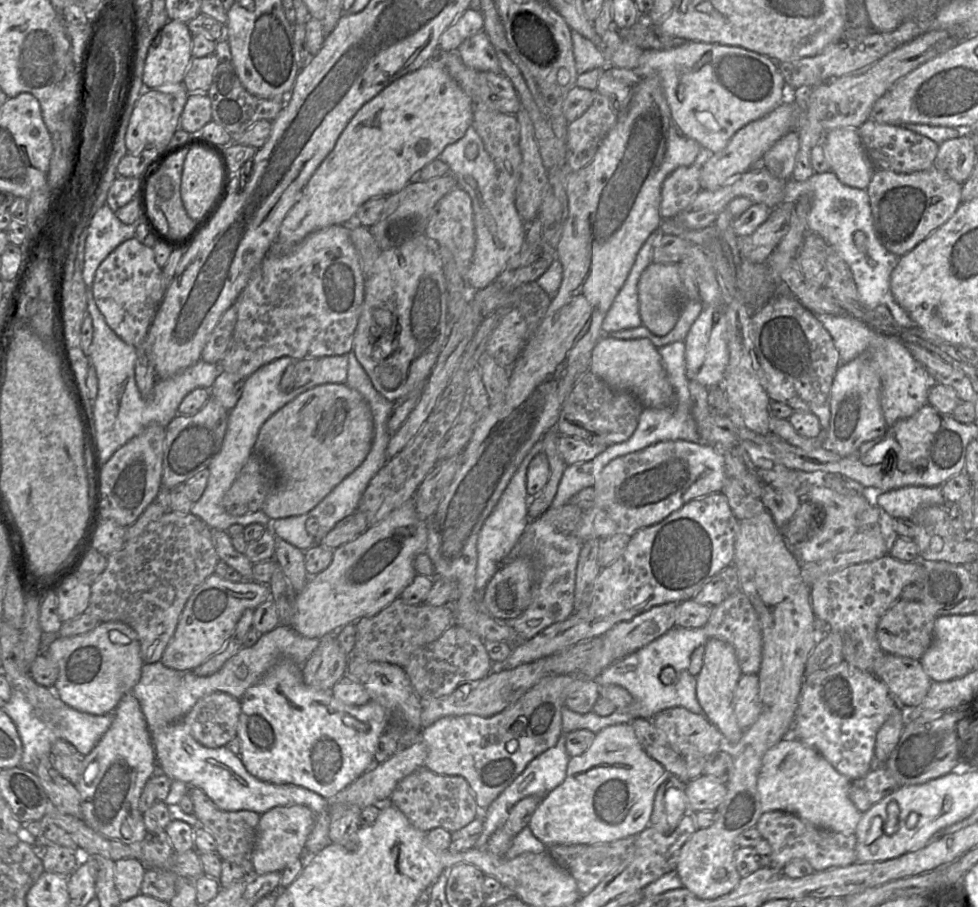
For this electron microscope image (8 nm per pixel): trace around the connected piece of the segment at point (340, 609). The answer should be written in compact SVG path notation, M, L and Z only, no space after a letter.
M411 498L357 538L334 550L330 565L322 572L310 577L304 589L297 593L296 612L291 628L307 638L320 639L359 619L378 614L399 598L402 591L411 584L417 575L413 561L417 555L425 553L426 547L426 520L418 518L414 500Z

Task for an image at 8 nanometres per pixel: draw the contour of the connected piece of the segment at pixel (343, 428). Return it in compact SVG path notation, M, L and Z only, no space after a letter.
M326 383L298 395L261 426L253 447L275 477L275 487L262 504L270 519L302 515L317 506L367 457L374 426L364 397L345 383Z

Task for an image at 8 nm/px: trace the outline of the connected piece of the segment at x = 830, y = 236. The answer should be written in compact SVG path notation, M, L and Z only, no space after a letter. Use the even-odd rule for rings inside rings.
M829 170L823 173L814 172L805 181L795 181L792 178L785 181L784 202L794 204L803 194L809 194L812 197L806 219L808 232L820 235L848 264L861 302L869 308L887 307L893 319L902 328L918 327L891 293L890 277L900 257L889 252L877 236L867 190L844 185L836 174ZM858 231L862 231L867 237L865 252L858 249L854 243L854 234Z

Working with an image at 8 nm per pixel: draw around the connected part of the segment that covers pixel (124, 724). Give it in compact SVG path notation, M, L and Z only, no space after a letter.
M133 692L116 709L111 727L84 757L78 782L82 820L95 832L125 845L140 844L147 834L139 800L147 781L157 772L152 738L140 703Z

